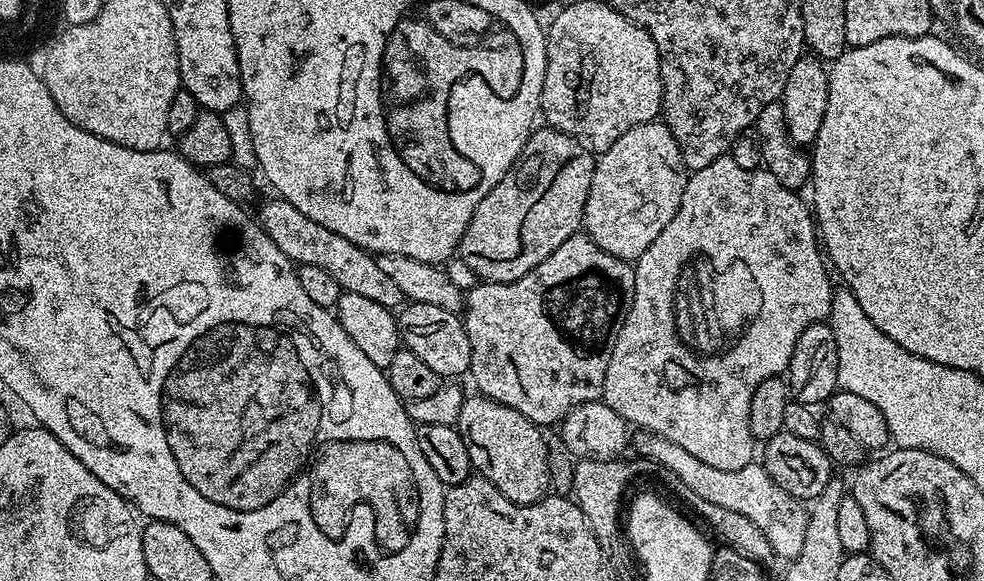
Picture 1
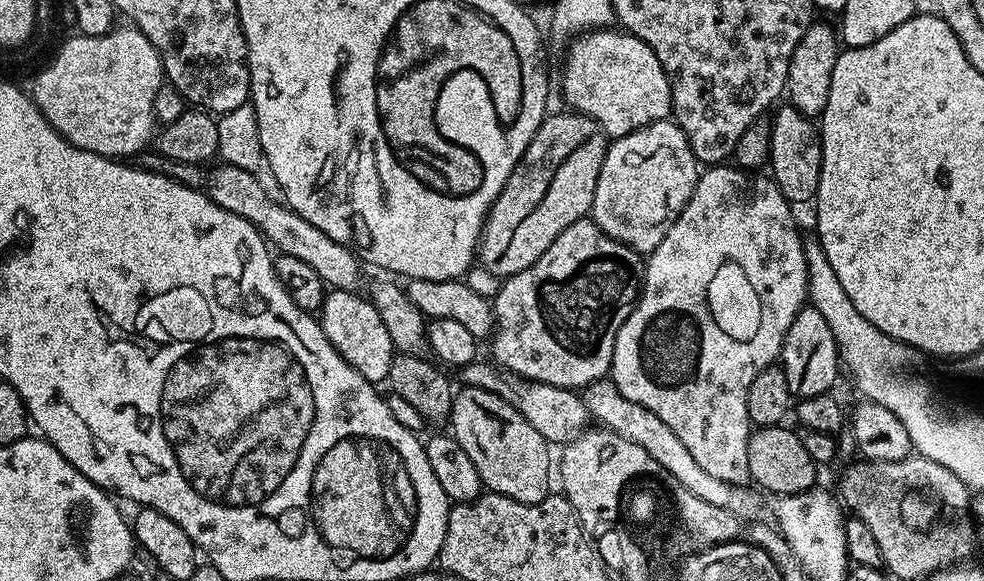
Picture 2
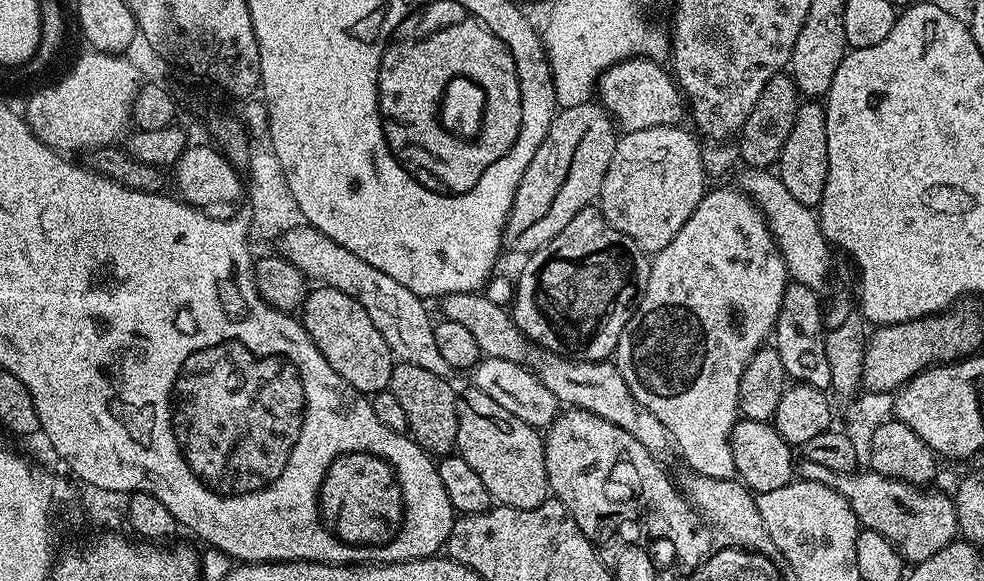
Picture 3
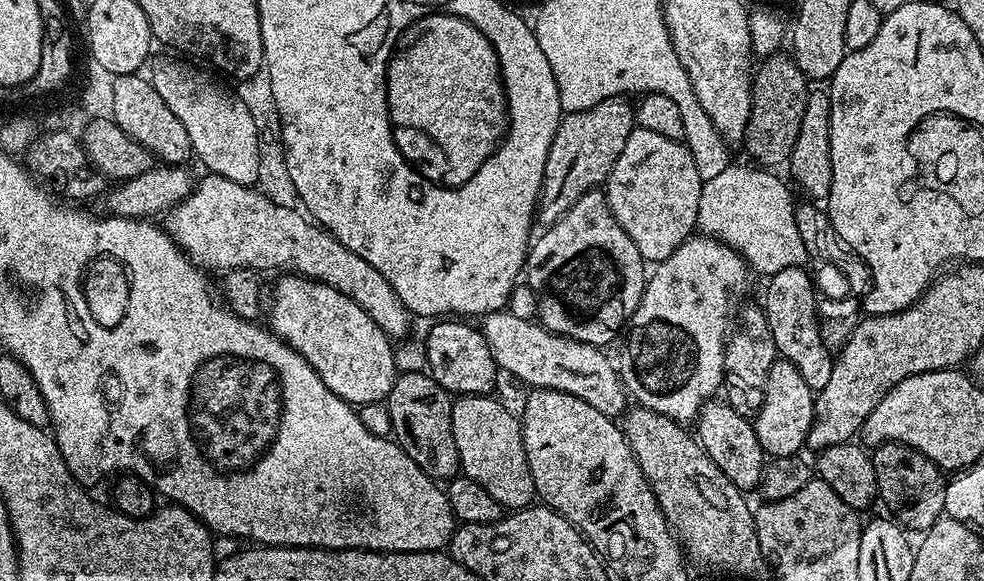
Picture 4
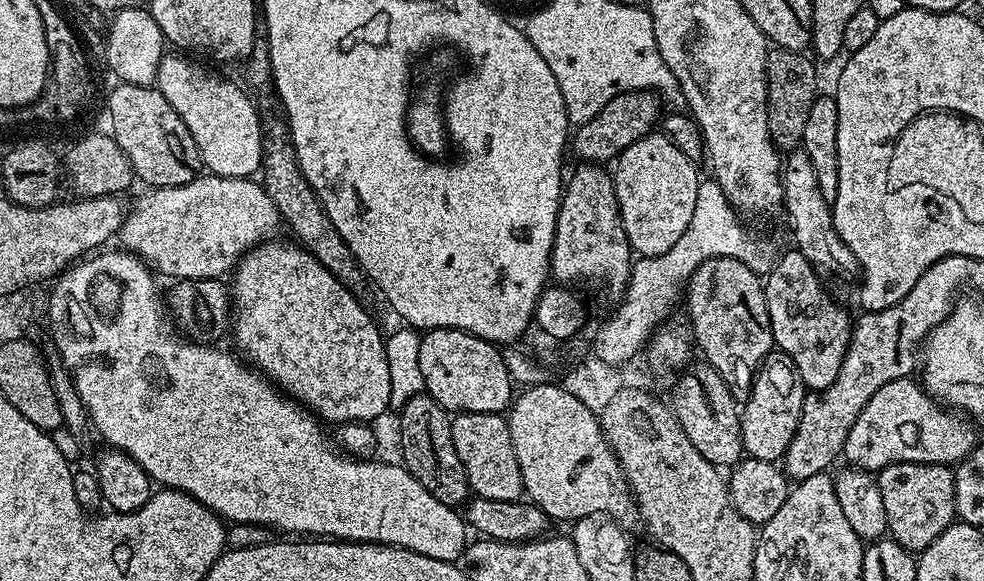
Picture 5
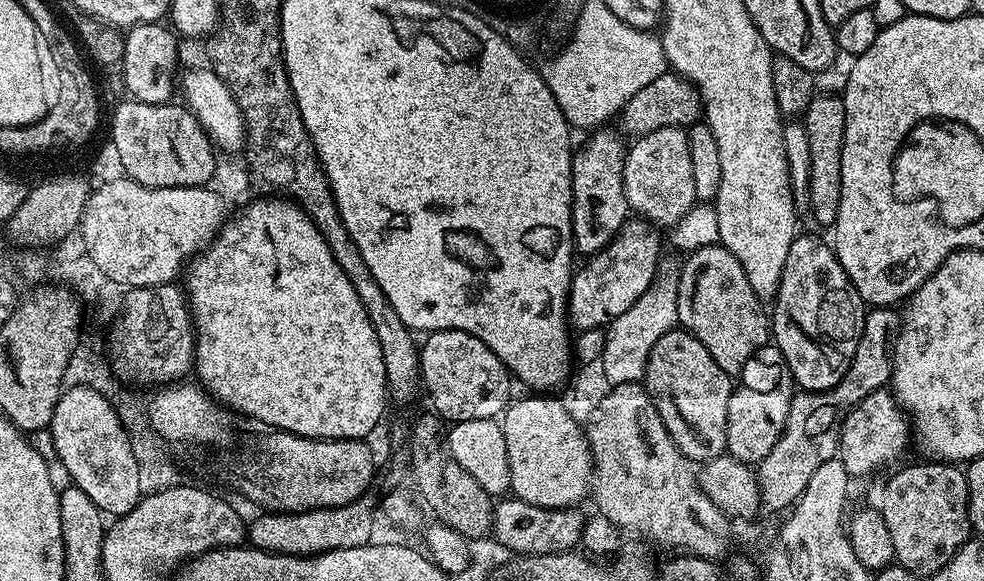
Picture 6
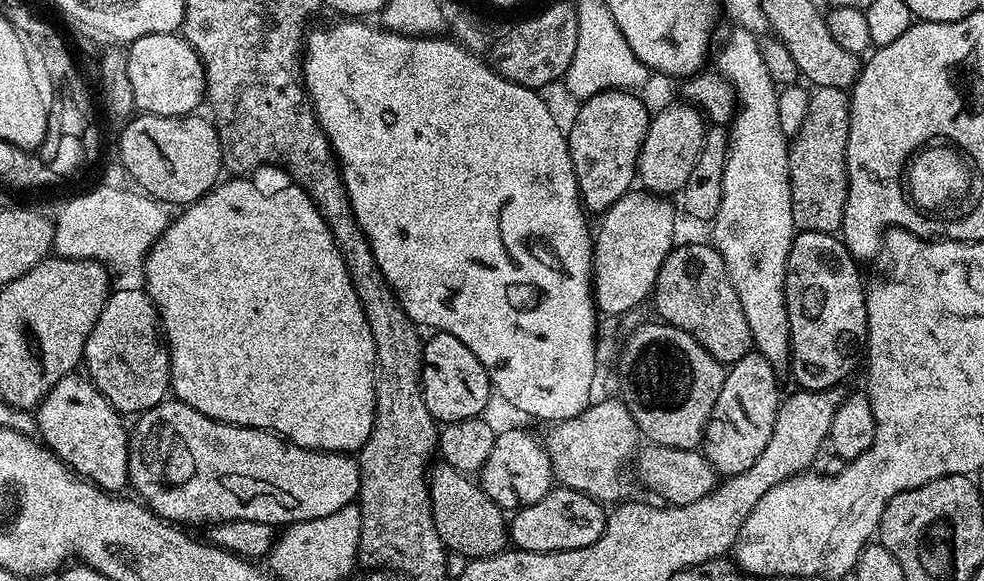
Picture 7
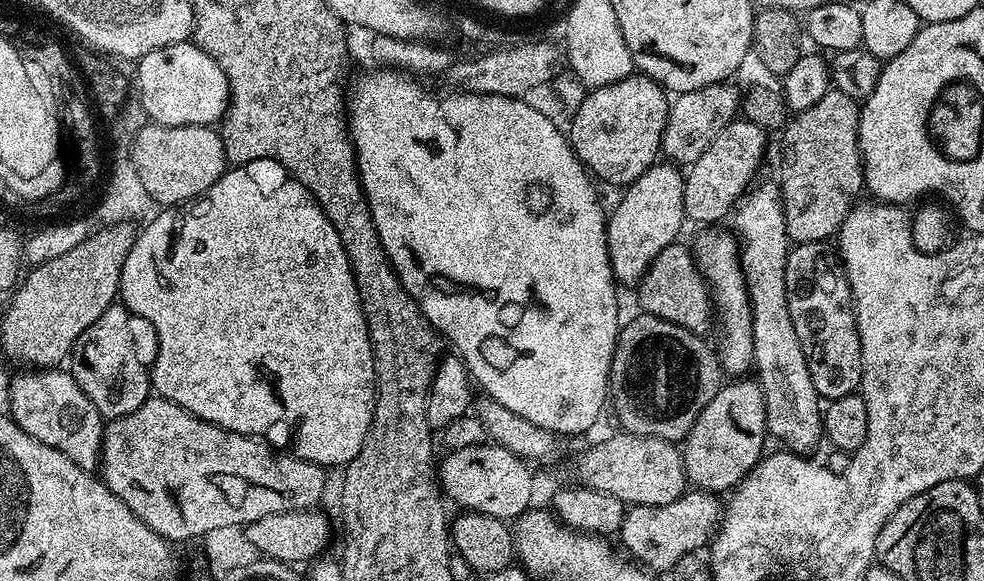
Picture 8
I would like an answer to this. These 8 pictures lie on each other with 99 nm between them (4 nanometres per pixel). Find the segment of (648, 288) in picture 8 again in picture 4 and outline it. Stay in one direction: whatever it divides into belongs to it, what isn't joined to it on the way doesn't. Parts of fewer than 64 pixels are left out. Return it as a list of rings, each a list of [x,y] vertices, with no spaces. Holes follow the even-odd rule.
[[[756,303],[748,304],[743,308],[744,305],[738,312],[738,327],[729,335],[728,342],[724,345],[722,392],[728,404],[734,410],[738,410],[738,414],[755,418],[764,401],[764,387],[766,378],[770,374],[770,366],[774,366],[778,353],[763,307]]]

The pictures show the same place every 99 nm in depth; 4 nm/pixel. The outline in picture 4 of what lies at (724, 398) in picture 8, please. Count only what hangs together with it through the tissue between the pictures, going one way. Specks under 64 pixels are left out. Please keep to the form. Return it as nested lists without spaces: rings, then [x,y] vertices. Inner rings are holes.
[[[777,358],[774,366],[770,366],[770,374],[764,387],[764,401],[754,418],[756,437],[762,450],[769,457],[795,456],[808,443],[810,426],[816,413],[814,389],[806,386],[806,378],[798,374],[798,370],[789,360]]]

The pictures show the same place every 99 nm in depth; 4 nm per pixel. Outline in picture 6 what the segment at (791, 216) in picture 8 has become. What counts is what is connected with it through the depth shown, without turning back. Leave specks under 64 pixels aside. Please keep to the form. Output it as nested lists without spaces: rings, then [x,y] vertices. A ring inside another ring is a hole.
[[[818,94],[805,110],[802,123],[810,142],[810,178],[807,207],[812,208],[812,216],[820,224],[835,225],[838,218],[838,202],[842,198],[842,142],[846,134],[846,106],[839,95]]]

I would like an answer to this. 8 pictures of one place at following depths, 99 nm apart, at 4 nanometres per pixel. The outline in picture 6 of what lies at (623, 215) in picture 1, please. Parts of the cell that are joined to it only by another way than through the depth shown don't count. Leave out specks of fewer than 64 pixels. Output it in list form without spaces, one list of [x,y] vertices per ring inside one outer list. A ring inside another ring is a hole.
[[[683,127],[663,128],[633,139],[624,157],[624,189],[629,209],[639,214],[653,226],[668,224],[675,226],[697,203],[694,194],[694,170],[690,167],[690,146],[688,134]]]

